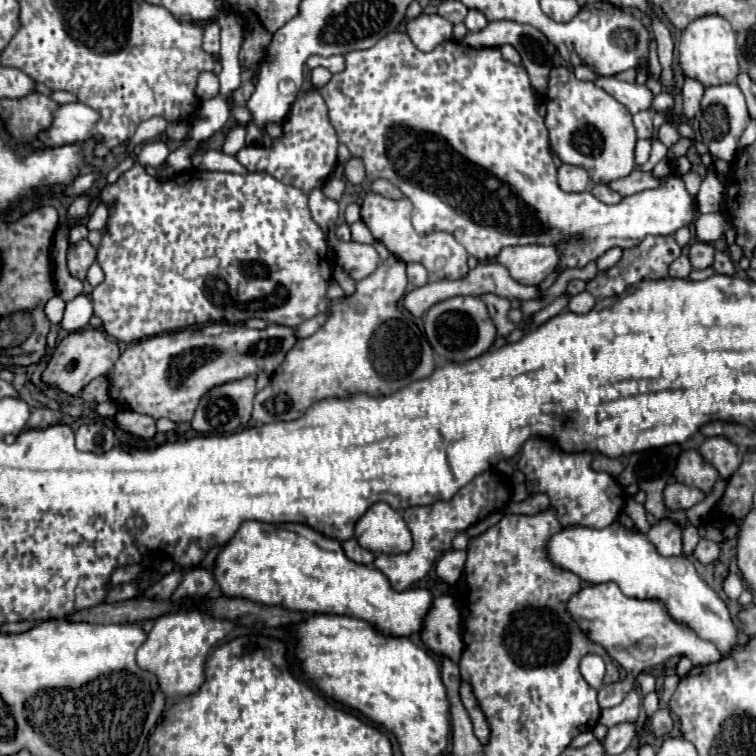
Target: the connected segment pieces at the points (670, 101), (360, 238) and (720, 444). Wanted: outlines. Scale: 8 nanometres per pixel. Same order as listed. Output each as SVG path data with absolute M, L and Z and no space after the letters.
M660 92L660 94L654 98L652 110L654 110L654 112L664 112L666 108L672 108L672 106L674 106L674 94L672 94L672 92Z
M356 222L356 224L352 224L350 228L352 228L352 240L364 244L375 241L370 230L364 226L364 222Z
M722 436L716 438L706 438L700 444L700 454L704 456L704 460L708 460L722 478L732 476L732 472L736 472L736 468L740 466L742 458L740 458L740 450L738 446L734 446L732 442L728 442Z

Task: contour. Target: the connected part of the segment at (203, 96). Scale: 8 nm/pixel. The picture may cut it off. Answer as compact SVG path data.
M204 72L198 78L198 88L196 94L200 100L210 100L218 96L218 76L214 72Z

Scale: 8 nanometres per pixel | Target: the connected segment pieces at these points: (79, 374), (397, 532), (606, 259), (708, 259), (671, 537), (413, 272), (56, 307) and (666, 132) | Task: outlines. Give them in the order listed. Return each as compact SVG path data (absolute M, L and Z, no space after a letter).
M76 330L72 334L68 334L54 350L52 358L48 360L48 366L42 374L42 380L60 388L62 392L68 394L78 394L82 392L82 388L86 384L90 384L94 378L104 376L118 360L120 356L120 348L118 344L108 338L102 330Z
M386 502L372 504L356 522L354 538L374 554L402 554L412 548L412 536L404 518Z
M610 248L604 256L600 256L600 258L596 260L598 270L600 270L600 272L604 272L604 270L612 268L612 266L620 260L620 256L622 256L622 250L620 250L620 248Z
M704 242L692 244L692 246L690 246L690 252L688 252L690 264L692 264L692 268L696 268L696 270L702 270L702 268L712 266L712 256L714 256L714 248L712 248L710 244L704 244Z
M660 520L646 534L648 540L656 546L662 556L680 556L682 554L682 528L670 520Z
M408 264L406 274L408 274L408 282L412 286L424 286L428 282L428 272L422 264Z
M54 296L54 298L50 298L50 300L46 302L44 312L46 312L46 316L48 316L48 320L50 320L52 324L58 324L58 322L62 320L64 306L66 306L66 302L64 302L60 296Z
M662 124L662 126L660 126L658 136L660 136L660 142L662 142L662 144L666 144L666 146L676 144L676 142L678 142L678 138L680 138L678 130L676 130L672 124Z

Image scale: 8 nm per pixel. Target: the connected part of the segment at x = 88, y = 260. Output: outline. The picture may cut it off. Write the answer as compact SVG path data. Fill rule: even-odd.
M82 238L76 244L68 246L68 272L78 278L78 280L86 280L86 272L92 266L92 262L96 260L96 248Z

